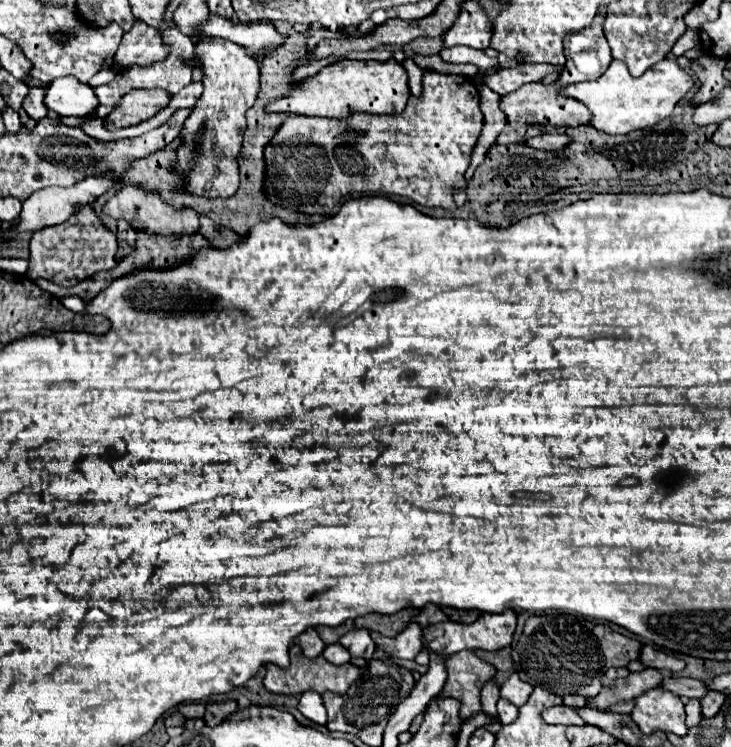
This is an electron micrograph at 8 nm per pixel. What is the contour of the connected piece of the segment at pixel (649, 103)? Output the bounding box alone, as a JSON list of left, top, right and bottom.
[562,60,694,134]

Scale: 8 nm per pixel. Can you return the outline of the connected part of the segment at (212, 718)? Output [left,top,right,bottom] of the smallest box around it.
[204,700,238,727]

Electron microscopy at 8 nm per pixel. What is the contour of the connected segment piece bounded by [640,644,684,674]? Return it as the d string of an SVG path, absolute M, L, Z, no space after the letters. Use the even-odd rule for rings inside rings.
M646 644L640 652L640 662L646 666L646 668L656 668L656 670L662 670L666 674L670 672L680 672L684 668L684 662L676 656L668 656L666 652L658 650L656 646L652 644Z

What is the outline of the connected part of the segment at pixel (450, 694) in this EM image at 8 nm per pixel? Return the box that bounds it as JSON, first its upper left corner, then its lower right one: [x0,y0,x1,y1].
[438,652,496,720]

